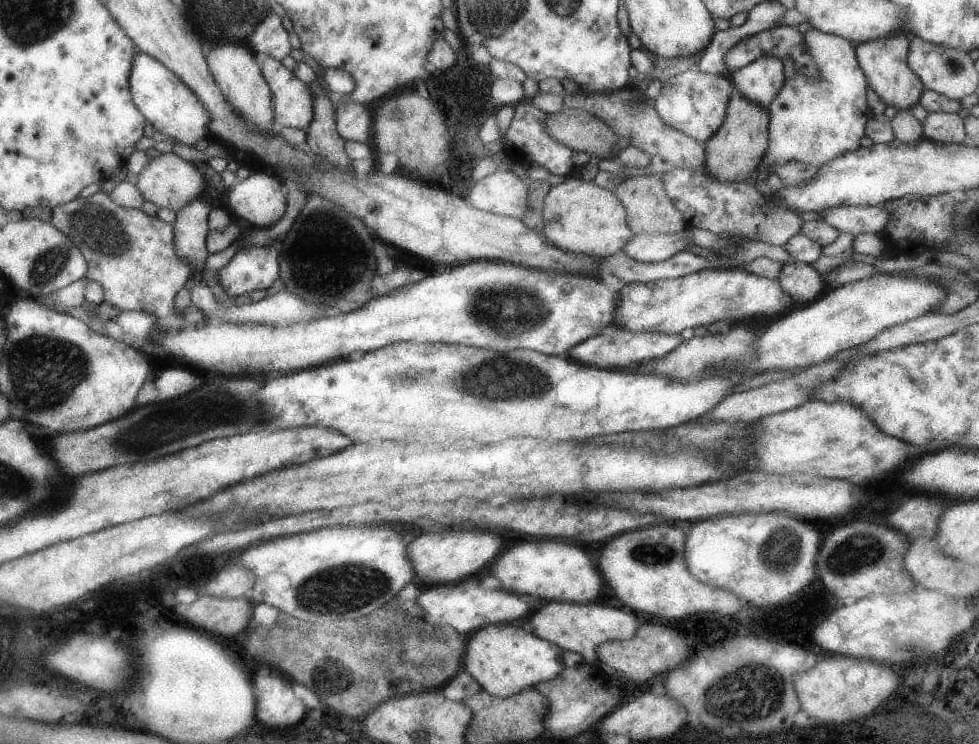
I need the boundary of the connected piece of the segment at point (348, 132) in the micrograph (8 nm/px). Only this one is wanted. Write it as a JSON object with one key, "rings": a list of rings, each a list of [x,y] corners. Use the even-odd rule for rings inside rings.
{"rings":[[[343,102],[336,106],[334,119],[339,136],[346,140],[355,140],[360,143],[372,143],[373,116],[367,112],[368,105]]]}

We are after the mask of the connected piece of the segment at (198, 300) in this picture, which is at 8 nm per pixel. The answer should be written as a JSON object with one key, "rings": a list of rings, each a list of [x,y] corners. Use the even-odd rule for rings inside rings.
{"rings":[[[195,284],[190,292],[191,304],[201,308],[201,314],[203,316],[203,323],[209,324],[209,322],[235,322],[235,324],[293,324],[293,322],[299,322],[299,320],[313,320],[313,318],[321,318],[328,316],[329,311],[324,309],[323,306],[315,306],[315,304],[309,304],[301,298],[295,298],[291,292],[287,292],[285,287],[281,288],[277,294],[273,296],[266,296],[264,299],[258,302],[253,302],[247,305],[240,306],[225,306],[225,304],[219,304],[213,297],[213,293],[203,284]]]}

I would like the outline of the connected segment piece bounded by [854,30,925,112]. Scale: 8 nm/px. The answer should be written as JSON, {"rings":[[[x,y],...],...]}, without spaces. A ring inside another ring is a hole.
{"rings":[[[901,30],[887,38],[860,42],[854,48],[857,64],[865,77],[866,85],[875,92],[883,104],[905,112],[910,112],[925,89],[906,62],[908,50],[909,41],[905,38],[905,31]]]}

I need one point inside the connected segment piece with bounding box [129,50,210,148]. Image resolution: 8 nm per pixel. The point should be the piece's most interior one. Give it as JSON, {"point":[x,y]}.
{"point":[166,103]}

